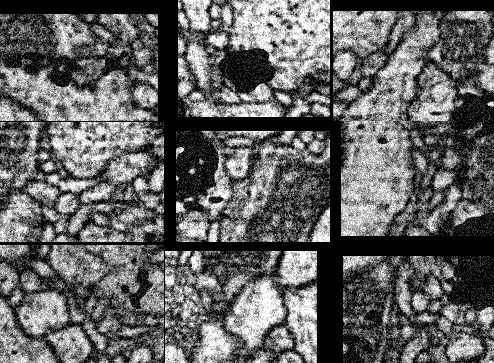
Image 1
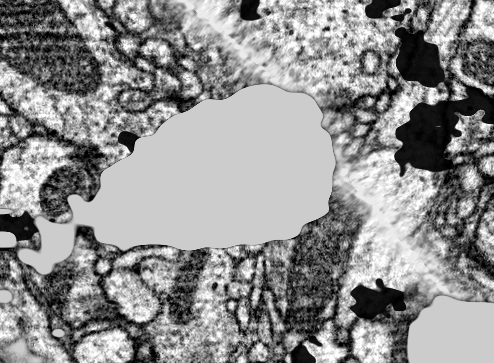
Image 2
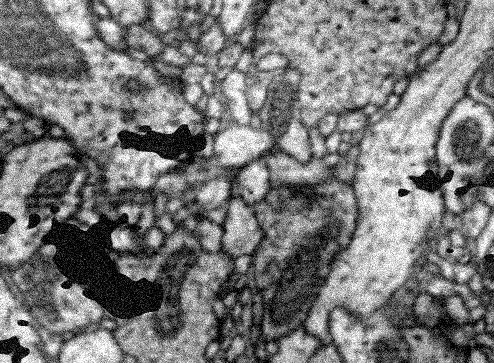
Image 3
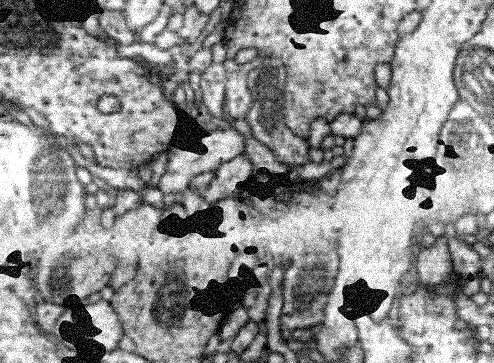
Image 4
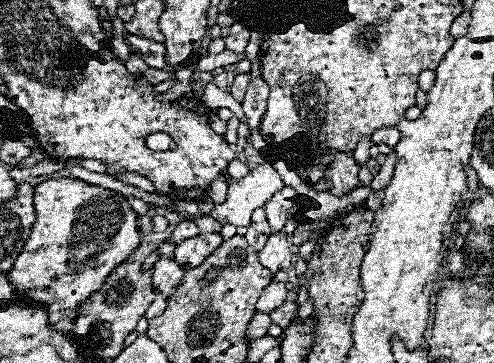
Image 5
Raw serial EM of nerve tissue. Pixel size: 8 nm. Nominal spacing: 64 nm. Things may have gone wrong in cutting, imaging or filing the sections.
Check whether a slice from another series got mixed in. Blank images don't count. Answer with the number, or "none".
none

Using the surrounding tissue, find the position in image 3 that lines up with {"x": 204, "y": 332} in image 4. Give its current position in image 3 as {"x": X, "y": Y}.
{"x": 199, "y": 346}

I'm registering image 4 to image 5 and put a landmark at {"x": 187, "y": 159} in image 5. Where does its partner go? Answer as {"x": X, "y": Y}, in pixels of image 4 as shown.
{"x": 134, "y": 126}

